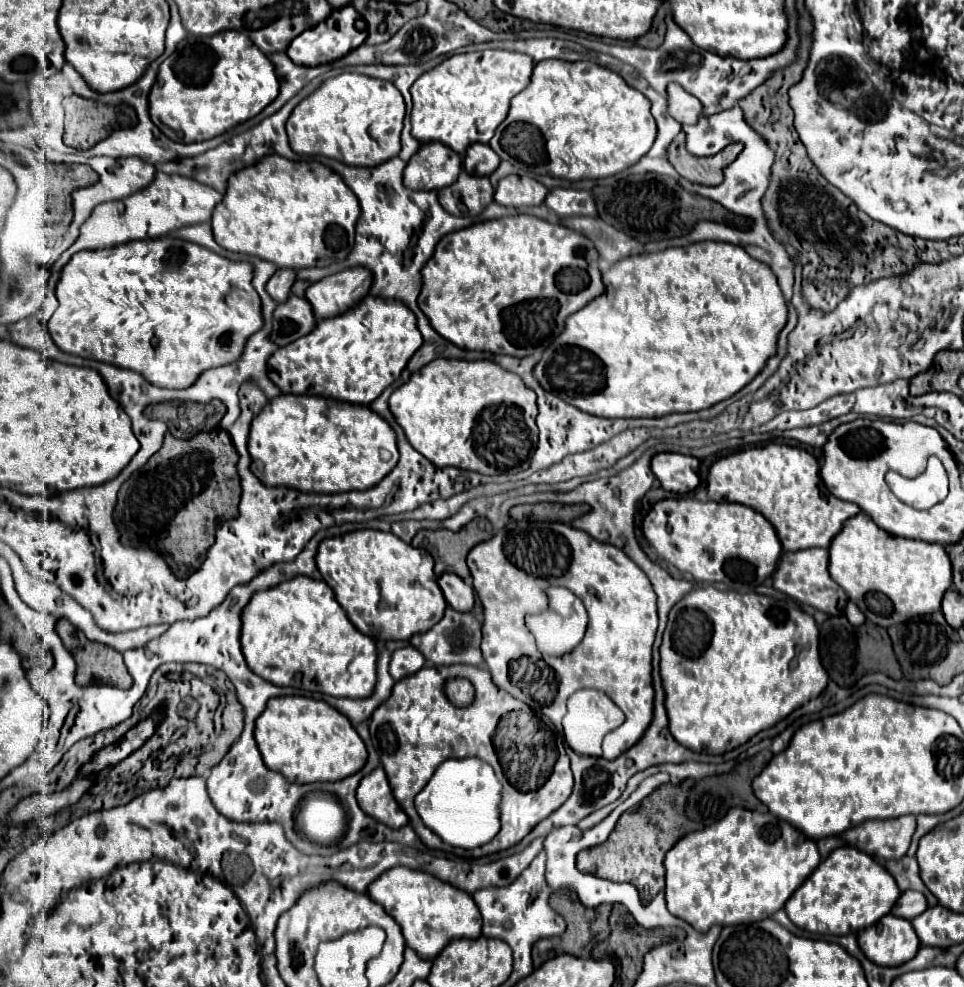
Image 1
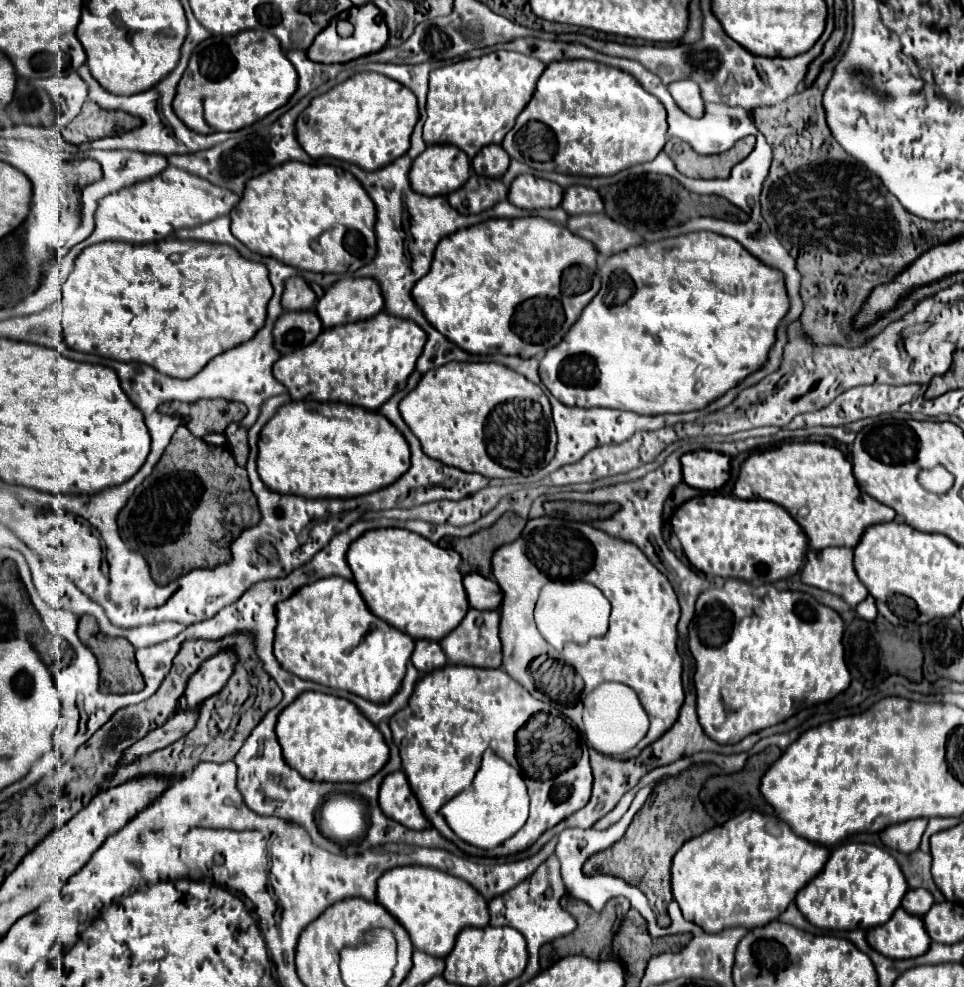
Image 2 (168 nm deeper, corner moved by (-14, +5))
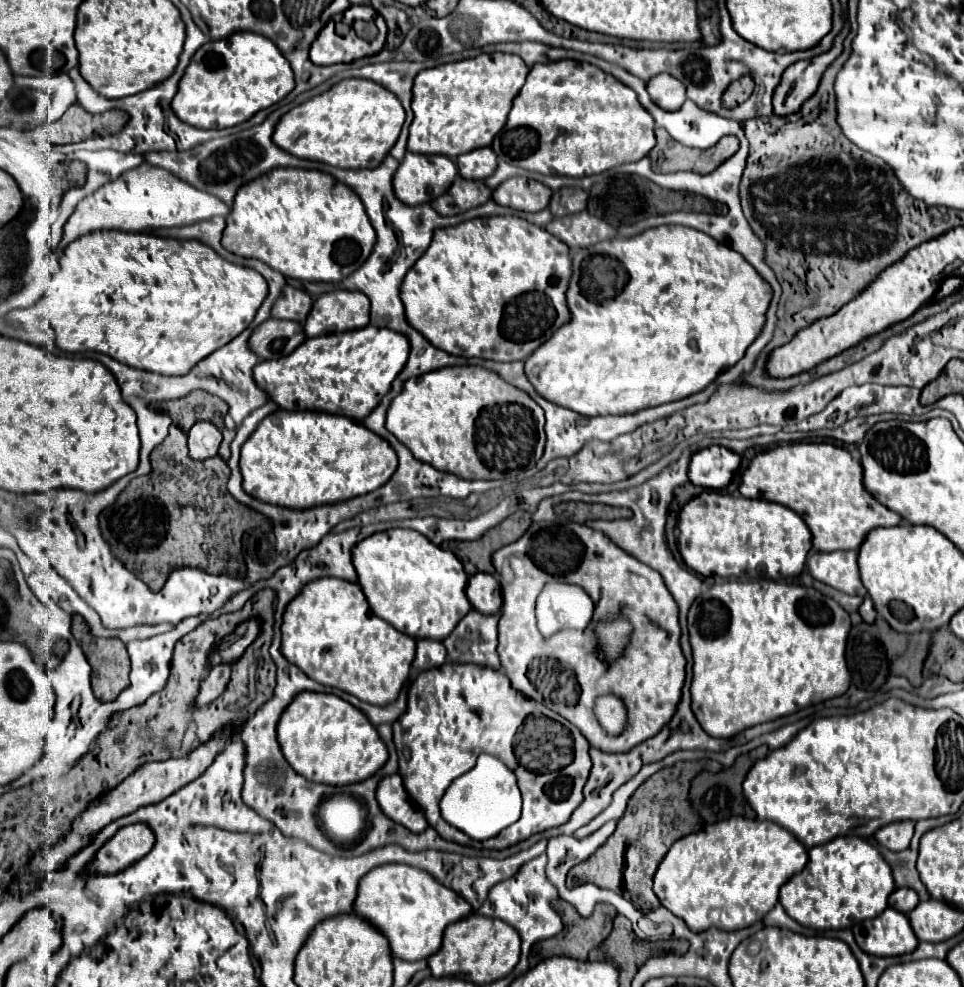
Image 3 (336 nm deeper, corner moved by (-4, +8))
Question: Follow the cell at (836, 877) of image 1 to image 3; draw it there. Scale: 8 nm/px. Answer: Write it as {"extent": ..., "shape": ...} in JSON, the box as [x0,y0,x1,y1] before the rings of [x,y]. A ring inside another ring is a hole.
{"extent":[780,835,892,929],"shape":[[[846,835],[808,851],[806,867],[782,885],[780,903],[794,921],[810,929],[846,929],[854,921],[878,917],[892,891],[892,871],[878,849],[862,837]]]}

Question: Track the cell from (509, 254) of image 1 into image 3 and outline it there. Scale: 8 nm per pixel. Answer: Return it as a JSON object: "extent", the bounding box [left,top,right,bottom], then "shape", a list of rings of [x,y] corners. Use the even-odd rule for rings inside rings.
{"extent":[400,217,572,361],"shape":[[[484,217],[464,221],[454,227],[436,229],[428,251],[406,273],[400,297],[406,311],[406,321],[414,325],[434,347],[458,357],[482,357],[492,361],[524,361],[556,329],[560,329],[570,311],[566,305],[566,283],[572,265],[568,247],[542,227],[520,217]]]}

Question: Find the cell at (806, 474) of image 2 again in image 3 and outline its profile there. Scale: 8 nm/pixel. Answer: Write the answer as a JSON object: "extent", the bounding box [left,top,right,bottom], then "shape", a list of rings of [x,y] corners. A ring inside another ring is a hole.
{"extent":[740,443,902,553],"shape":[[[788,443],[788,445],[778,445],[774,449],[758,453],[742,477],[740,493],[748,499],[766,499],[766,501],[782,503],[790,507],[792,511],[796,511],[812,531],[814,549],[826,551],[826,553],[840,551],[840,549],[858,549],[864,537],[872,529],[894,527],[902,521],[900,515],[896,515],[894,511],[878,503],[866,491],[862,481],[862,465],[856,459],[852,459],[852,455],[846,449],[834,447],[830,443]]]}

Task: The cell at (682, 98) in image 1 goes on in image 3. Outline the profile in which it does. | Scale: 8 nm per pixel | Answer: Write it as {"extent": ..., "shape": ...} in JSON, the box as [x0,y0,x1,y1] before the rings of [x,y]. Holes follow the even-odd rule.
{"extent":[646,73,686,111],"shape":[[[660,73],[660,75],[652,77],[646,83],[646,91],[648,91],[650,99],[666,111],[680,109],[680,105],[686,101],[684,85],[676,77],[670,77],[668,73]]]}

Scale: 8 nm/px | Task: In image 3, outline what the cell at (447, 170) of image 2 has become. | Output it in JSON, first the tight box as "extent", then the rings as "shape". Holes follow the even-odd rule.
{"extent":[394,153,458,205],"shape":[[[406,153],[394,175],[394,193],[404,205],[422,205],[434,201],[450,187],[458,169],[448,157],[422,157]]]}

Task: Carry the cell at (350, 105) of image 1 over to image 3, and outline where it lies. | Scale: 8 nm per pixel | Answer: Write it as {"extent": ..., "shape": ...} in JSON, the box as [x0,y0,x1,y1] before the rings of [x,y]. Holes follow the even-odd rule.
{"extent":[272,79,406,169],"shape":[[[344,79],[330,91],[316,95],[282,115],[272,141],[298,159],[318,161],[340,169],[370,169],[378,167],[394,147],[404,117],[406,113],[400,101],[388,89],[382,89],[382,85],[374,85],[366,79]]]}

